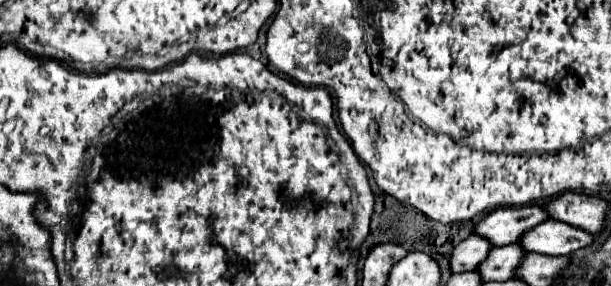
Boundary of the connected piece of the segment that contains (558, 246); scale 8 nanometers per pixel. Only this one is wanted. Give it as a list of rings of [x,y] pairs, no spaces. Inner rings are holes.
[[[544,221],[532,231],[524,233],[520,245],[528,253],[570,255],[592,245],[594,239],[594,233],[584,233],[584,229],[576,229],[574,225],[564,225],[562,221]]]

